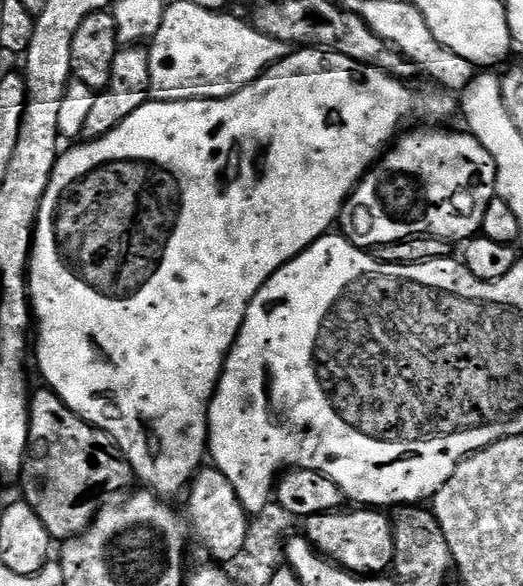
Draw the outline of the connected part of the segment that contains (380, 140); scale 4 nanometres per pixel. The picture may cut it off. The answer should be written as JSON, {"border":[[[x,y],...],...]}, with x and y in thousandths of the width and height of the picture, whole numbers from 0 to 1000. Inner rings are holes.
{"border":[[[570,82],[549,92],[543,101],[514,111],[501,128],[491,130],[478,145],[467,147],[451,160],[432,166],[430,171],[302,172],[289,169],[275,181],[268,181],[268,188],[245,195],[245,201],[237,201],[237,208],[229,208],[229,215],[222,215],[222,222],[199,229],[189,239],[149,242],[157,246],[130,254],[128,259],[124,254],[113,265],[107,276],[107,290],[99,290],[96,299],[92,324],[84,324],[84,345],[76,345],[73,377],[65,387],[65,427],[57,433],[57,461],[54,466],[61,539],[69,548],[69,614],[73,608],[73,628],[80,633],[82,645],[88,647],[82,648],[86,660],[105,669],[153,715],[164,717],[172,724],[182,724],[226,756],[229,768],[245,782],[258,814],[266,821],[273,819],[279,824],[273,828],[285,838],[298,840],[312,850],[327,850],[325,846],[337,845],[338,840],[354,841],[375,807],[388,797],[390,787],[398,778],[398,753],[402,747],[402,681],[417,662],[417,648],[424,643],[424,626],[432,616],[434,604],[440,602],[440,592],[447,589],[451,577],[459,570],[459,556],[467,549],[467,536],[474,529],[482,509],[489,509],[497,488],[505,488],[505,481],[512,481],[512,474],[520,474],[520,468],[528,468],[528,461],[535,461],[551,447],[558,447],[558,440],[566,440],[583,423],[597,420],[612,404],[625,401],[637,391],[631,389],[637,382],[641,387],[648,381],[654,353],[662,350],[663,338],[675,331],[677,321],[700,300],[702,294],[721,280],[723,268],[738,258],[742,249],[751,247],[757,234],[771,224],[769,212],[780,210],[784,203],[799,205],[792,208],[853,208],[853,203],[866,191],[870,196],[872,171],[862,159],[837,147],[790,150],[792,147],[790,142],[759,137],[755,130],[734,126],[723,116],[690,109],[673,99],[658,99],[658,92],[618,89],[612,82]]]}

